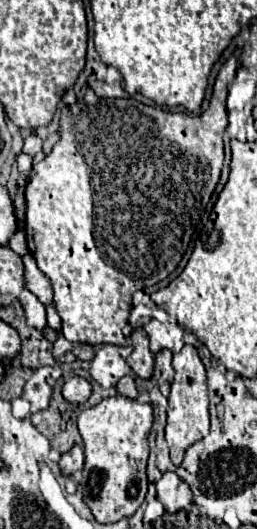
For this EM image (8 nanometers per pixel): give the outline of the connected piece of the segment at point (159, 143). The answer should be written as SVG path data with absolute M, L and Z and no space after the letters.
M218 73L210 105L200 115L172 113L172 111L162 111L156 107L152 109L136 99L100 99L94 95L92 89L86 93L84 101L78 101L78 103L62 109L60 141L54 145L52 153L46 155L46 159L42 159L38 165L34 165L34 177L26 187L26 229L24 231L26 231L28 251L34 255L38 269L52 281L54 305L56 305L56 311L62 319L62 335L68 341L86 343L86 345L100 345L100 343L126 345L122 329L128 323L128 315L132 309L132 293L140 289L138 283L148 283L148 279L150 279L150 285L156 285L158 281L166 279L180 263L184 251L188 249L190 235L194 231L194 221L202 219L202 213L206 211L206 205L210 203L210 197L212 197L216 183L220 179L220 169L222 169L222 161L224 161L222 135L224 135L226 125L228 125L226 95L228 95L228 87L230 87L232 79L234 79L234 75L220 75Z

